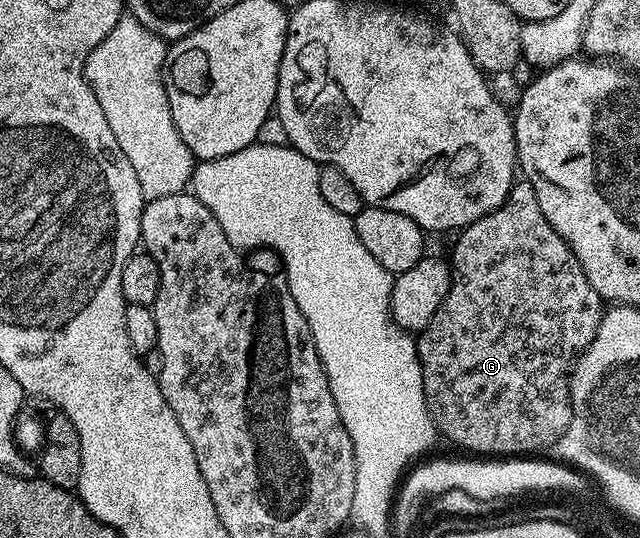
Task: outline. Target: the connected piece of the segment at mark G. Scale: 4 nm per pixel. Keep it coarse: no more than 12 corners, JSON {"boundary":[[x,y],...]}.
{"boundary":[[529,183],[462,229],[417,336],[442,439],[571,426],[605,302]]}

